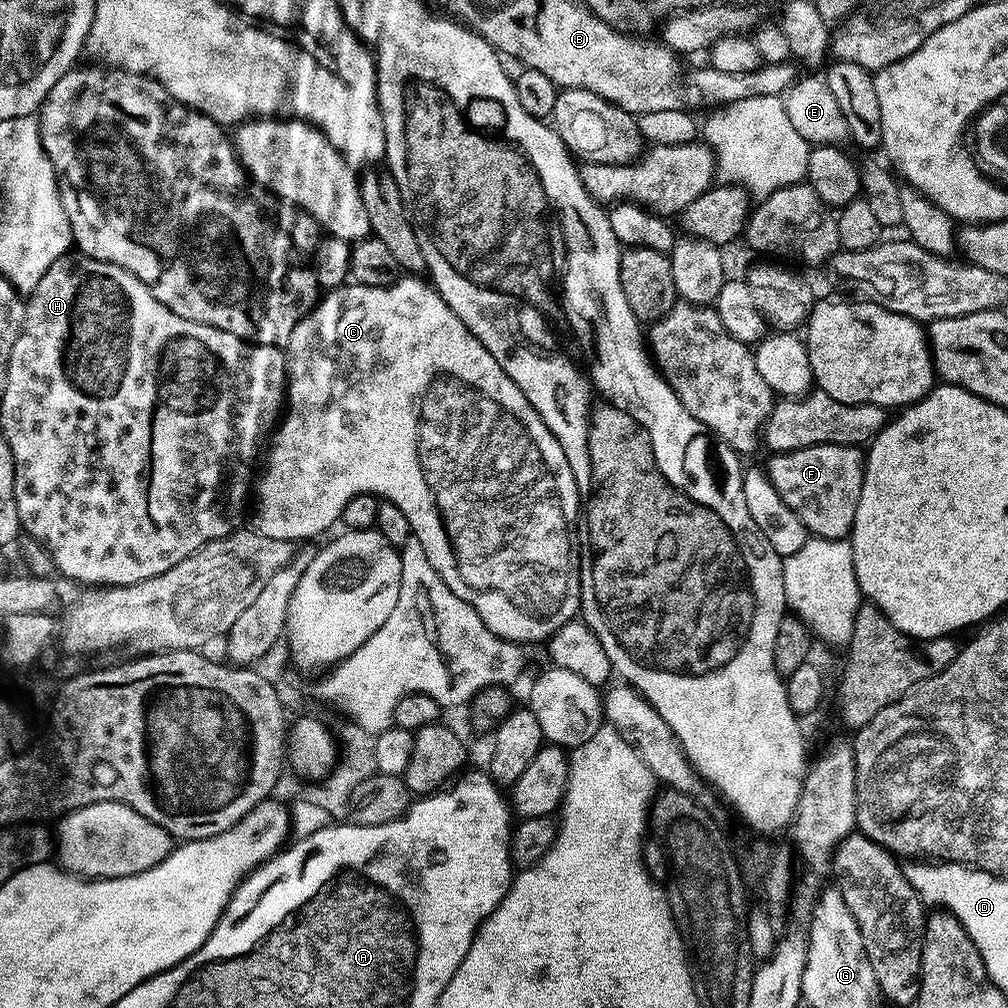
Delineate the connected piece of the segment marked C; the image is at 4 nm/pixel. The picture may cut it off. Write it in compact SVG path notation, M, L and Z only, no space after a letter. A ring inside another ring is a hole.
M404 274L385 285L345 283L331 289L311 312L300 319L298 326L294 326L294 334L290 334L286 345L286 411L282 423L271 437L266 452L268 465L265 468L263 465L258 480L258 491L254 496L254 530L266 538L299 542L311 536L320 536L332 523L335 525L350 498L358 494L389 500L398 506L398 510L402 510L402 514L406 514L413 537L422 542L422 550L426 550L426 558L430 558L430 566L434 566L438 578L442 578L442 582L446 582L446 586L450 586L450 590L458 594L462 602L475 610L478 618L482 618L493 634L521 646L536 644L539 640L547 642L559 628L577 619L580 612L580 491L574 470L570 470L570 462L558 438L554 438L546 422L542 422L538 410L530 406L526 394L518 390L514 378L510 378L510 374L498 366L494 354L490 354L490 350L478 342L462 318L458 318L458 314L446 306L431 283L427 279L420 279L424 278L416 274Z

